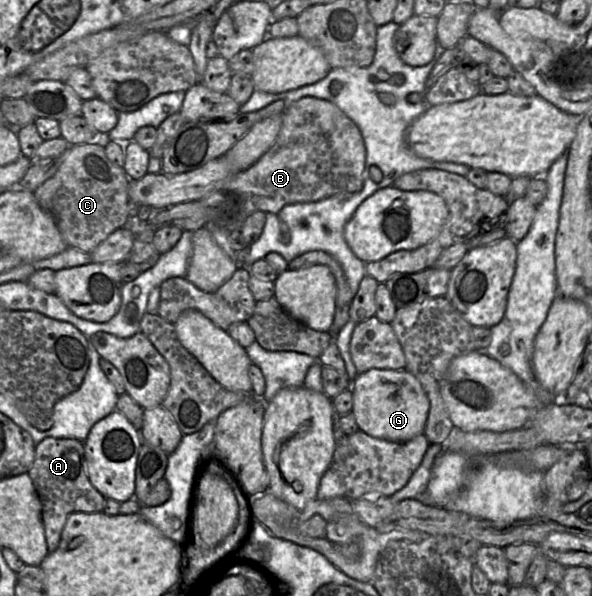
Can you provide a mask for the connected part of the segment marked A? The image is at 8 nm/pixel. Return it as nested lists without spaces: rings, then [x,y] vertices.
[[[71,438],[43,439],[35,447],[35,457],[28,471],[42,504],[47,550],[55,551],[67,517],[74,512],[102,512],[105,498],[90,483],[86,472],[83,442]]]

